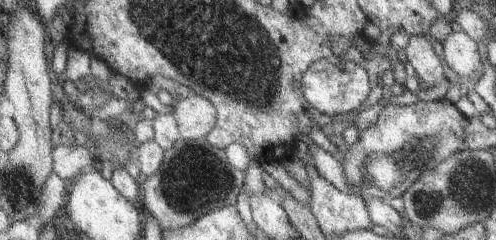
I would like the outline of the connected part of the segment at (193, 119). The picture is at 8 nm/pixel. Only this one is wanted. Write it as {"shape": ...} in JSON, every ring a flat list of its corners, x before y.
{"shape":[[191,93,176,104,173,113,185,139,206,138,217,128,219,110,212,100,203,95]]}

